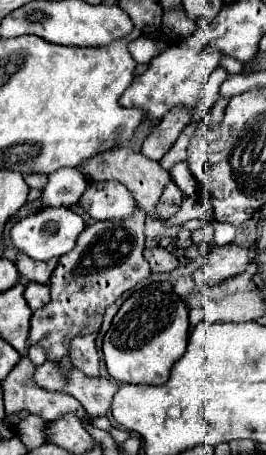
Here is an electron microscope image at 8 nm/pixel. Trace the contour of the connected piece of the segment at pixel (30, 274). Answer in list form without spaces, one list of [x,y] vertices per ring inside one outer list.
[[[18,253],[18,259],[16,259],[16,267],[18,267],[20,277],[24,281],[36,281],[36,283],[48,283],[56,265],[58,265],[58,259],[34,261],[34,259],[26,257],[24,253]]]

